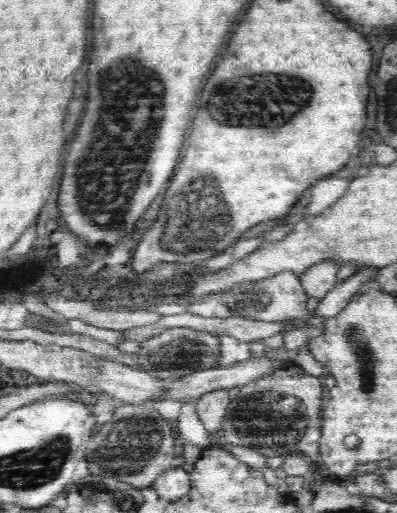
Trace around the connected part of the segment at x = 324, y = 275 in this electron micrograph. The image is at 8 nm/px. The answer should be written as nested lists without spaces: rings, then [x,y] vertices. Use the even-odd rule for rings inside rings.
[[[330,260],[324,261],[323,265],[312,265],[300,278],[301,288],[308,297],[321,300],[327,292],[336,287],[337,273],[339,273],[338,264],[330,263]]]

